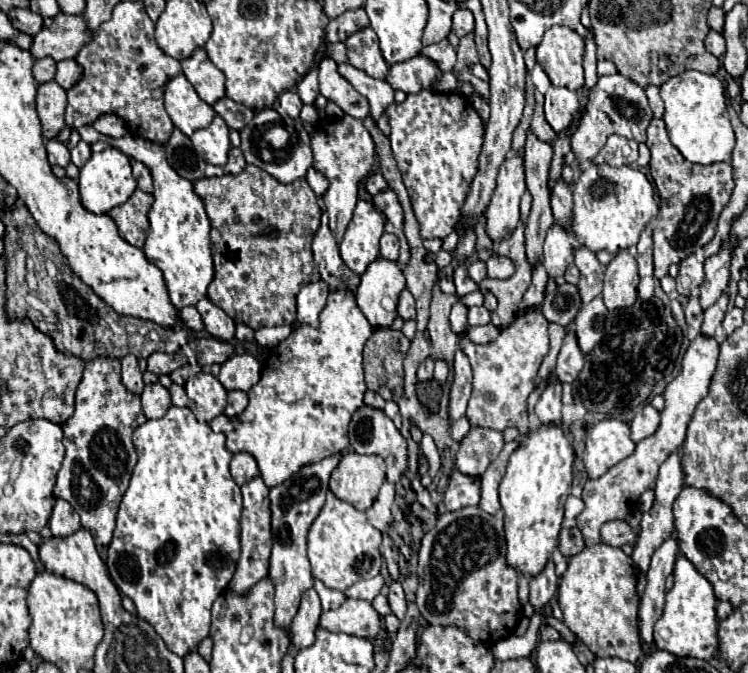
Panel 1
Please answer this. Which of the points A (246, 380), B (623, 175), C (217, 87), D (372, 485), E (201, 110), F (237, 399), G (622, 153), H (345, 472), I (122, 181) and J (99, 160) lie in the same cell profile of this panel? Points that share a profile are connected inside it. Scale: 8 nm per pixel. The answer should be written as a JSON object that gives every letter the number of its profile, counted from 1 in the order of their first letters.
{"A":1,"B":2,"C":3,"D":4,"E":5,"F":6,"G":7,"H":4,"I":8,"J":8}

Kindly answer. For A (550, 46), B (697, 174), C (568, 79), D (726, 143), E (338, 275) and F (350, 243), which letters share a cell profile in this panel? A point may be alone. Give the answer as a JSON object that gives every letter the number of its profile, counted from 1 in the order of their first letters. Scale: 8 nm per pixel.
{"A":1,"B":2,"C":1,"D":3,"E":4,"F":5}

